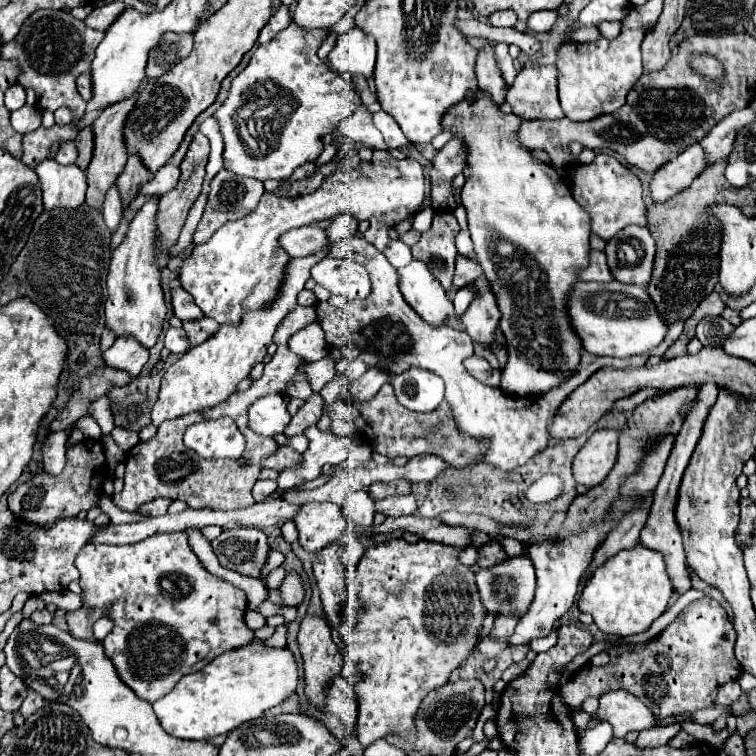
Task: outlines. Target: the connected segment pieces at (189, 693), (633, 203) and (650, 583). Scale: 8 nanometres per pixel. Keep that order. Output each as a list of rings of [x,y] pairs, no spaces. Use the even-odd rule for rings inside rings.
[[[247,644],[223,652],[223,656],[217,656],[203,670],[183,676],[169,694],[153,702],[153,710],[167,734],[183,740],[209,740],[213,736],[235,730],[243,722],[263,716],[267,708],[281,704],[289,694],[295,692],[295,688],[297,688],[297,662],[287,648],[273,650],[263,644]]]
[[[597,154],[591,164],[577,164],[571,168],[571,194],[577,204],[589,214],[591,218],[591,232],[599,238],[607,240],[613,238],[619,230],[629,224],[647,226],[647,210],[641,198],[641,182],[639,178],[623,166],[615,156]]]
[[[637,544],[635,548],[611,556],[593,572],[577,600],[577,606],[581,612],[593,616],[601,632],[625,638],[649,630],[649,626],[665,612],[671,594],[673,590],[665,572],[663,556]]]

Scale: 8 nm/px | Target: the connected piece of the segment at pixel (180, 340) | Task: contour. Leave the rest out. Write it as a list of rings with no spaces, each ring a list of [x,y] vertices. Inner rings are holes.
[[[169,328],[165,332],[165,348],[169,348],[171,354],[185,354],[189,346],[189,338],[183,328]]]

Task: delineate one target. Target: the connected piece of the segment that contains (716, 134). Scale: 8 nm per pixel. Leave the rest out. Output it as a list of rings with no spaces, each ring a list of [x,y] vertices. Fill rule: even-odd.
[[[743,108],[743,110],[735,110],[731,112],[727,118],[723,118],[703,140],[701,140],[701,148],[705,152],[705,166],[711,166],[715,162],[721,162],[729,156],[733,142],[735,142],[735,134],[741,126],[747,126],[755,120],[755,112],[751,108]]]

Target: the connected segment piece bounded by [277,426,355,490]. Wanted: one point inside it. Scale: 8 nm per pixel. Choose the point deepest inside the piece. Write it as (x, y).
(324, 448)

